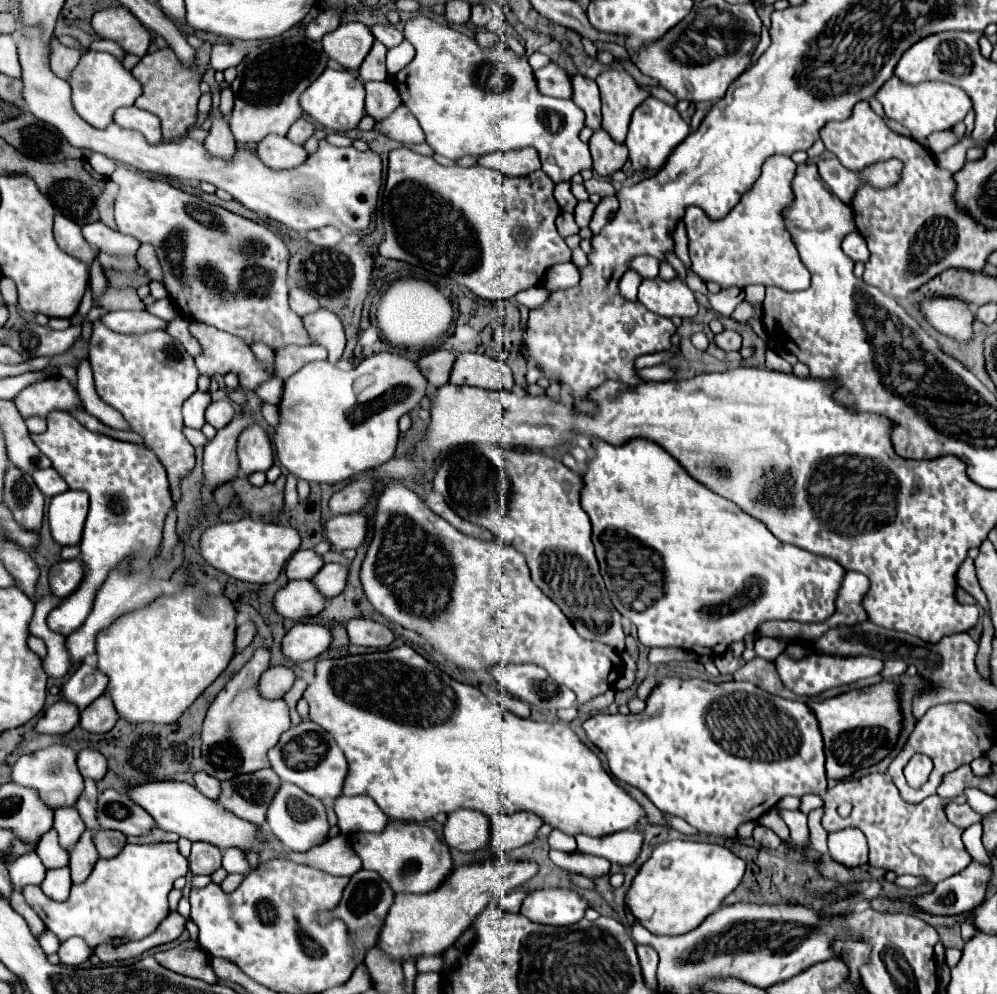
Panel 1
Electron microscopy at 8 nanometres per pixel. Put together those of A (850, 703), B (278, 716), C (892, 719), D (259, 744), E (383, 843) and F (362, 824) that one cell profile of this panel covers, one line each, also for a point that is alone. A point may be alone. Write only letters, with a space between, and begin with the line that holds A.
A C
B D
E
F

